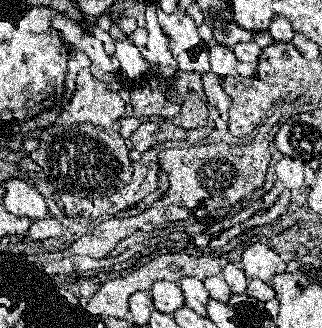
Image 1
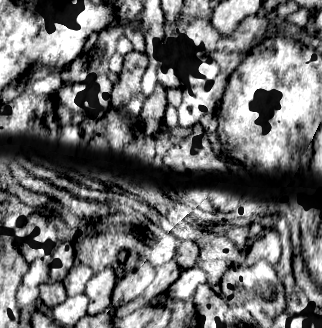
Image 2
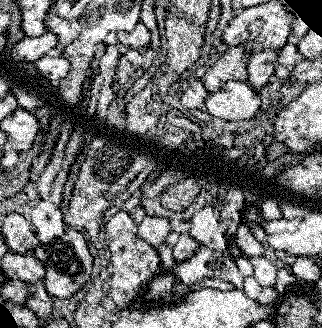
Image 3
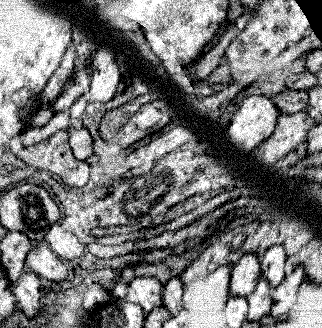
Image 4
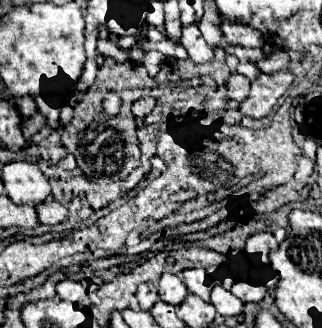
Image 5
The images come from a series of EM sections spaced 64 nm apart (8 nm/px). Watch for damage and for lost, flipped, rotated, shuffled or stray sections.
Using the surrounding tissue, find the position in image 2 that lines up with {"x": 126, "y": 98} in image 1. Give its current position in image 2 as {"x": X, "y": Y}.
{"x": 158, "y": 154}

